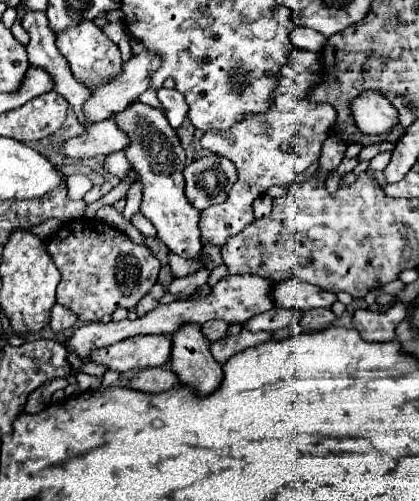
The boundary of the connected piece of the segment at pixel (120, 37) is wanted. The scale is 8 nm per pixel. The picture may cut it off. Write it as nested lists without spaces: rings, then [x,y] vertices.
[[[110,23],[104,27],[104,33],[118,45],[120,53],[122,53],[122,63],[126,63],[128,59],[134,57],[132,53],[132,47],[130,47],[130,35],[128,35],[128,29],[124,27],[124,23]]]

